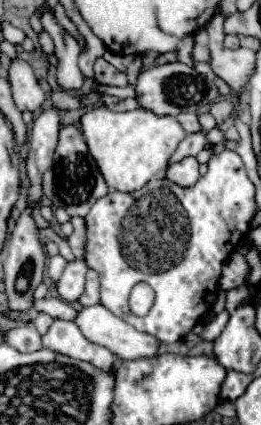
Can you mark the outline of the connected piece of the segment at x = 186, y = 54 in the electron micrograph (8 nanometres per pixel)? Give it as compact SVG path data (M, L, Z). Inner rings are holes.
M192 36L184 37L184 41L180 44L180 48L176 50L177 60L185 63L189 66L192 66L194 61L191 58L191 52L194 45L194 40Z

